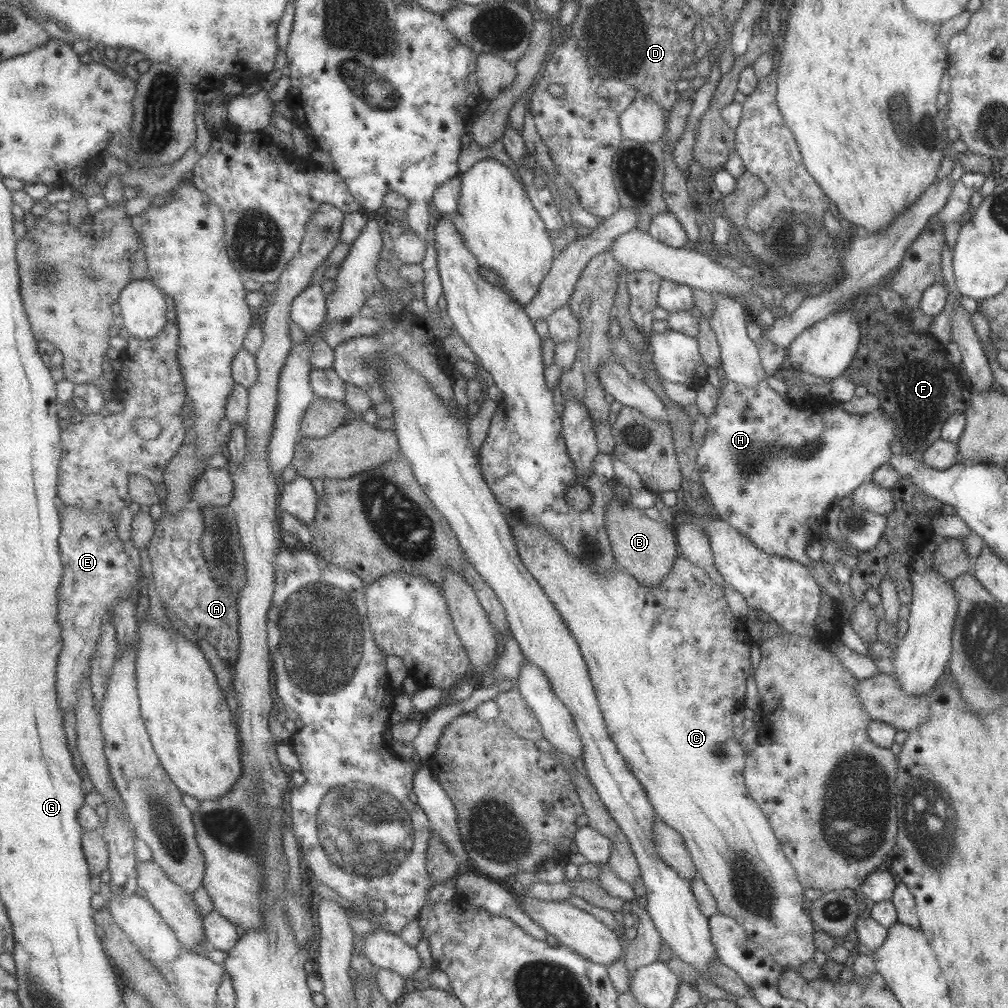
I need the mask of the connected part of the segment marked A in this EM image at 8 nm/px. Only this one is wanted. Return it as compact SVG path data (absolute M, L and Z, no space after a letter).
M194 505L180 511L180 513L170 514L166 512L158 520L156 535L154 535L149 548L154 564L154 572L156 572L156 587L162 602L165 603L164 605L168 610L172 614L177 614L180 620L184 621L198 636L203 637L212 647L215 647L219 651L221 658L232 668L232 665L237 665L238 660L241 658L241 647L243 646L239 610L241 594L238 591L228 589L228 586L220 583L212 575L211 566L208 565L208 559L204 555L203 549L204 526L206 526L204 513Z

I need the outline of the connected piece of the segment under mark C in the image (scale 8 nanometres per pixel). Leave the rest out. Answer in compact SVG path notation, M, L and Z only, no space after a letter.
M513 512L508 521L510 521L516 539L518 539L520 555L522 555L524 563L528 565L528 569L542 583L550 598L556 603L560 613L563 614L564 620L576 635L578 644L582 648L583 658L590 670L591 682L594 684L596 692L598 692L599 706L602 708L607 730L610 732L611 738L615 740L620 754L627 760L631 770L642 784L644 793L652 802L657 817L674 830L677 830L684 838L692 860L696 864L698 876L707 884L710 892L714 895L719 912L734 918L733 920L742 926L745 934L748 934L762 948L770 952L775 962L782 966L783 971L796 970L796 972L799 972L802 964L814 960L814 952L817 949L814 944L814 934L818 929L813 924L812 917L810 917L807 909L804 908L804 902L807 901L804 897L805 888L801 882L798 882L798 876L796 876L792 864L786 860L780 841L776 838L773 828L770 828L764 812L758 808L758 804L752 800L749 791L746 789L743 776L743 770L745 769L744 748L742 748L741 744L738 744L739 740L734 736L736 726L732 720L734 710L738 710L745 702L746 682L753 670L750 658L751 645L754 641L748 634L746 621L732 615L724 597L723 587L718 586L716 582L712 582L712 578L706 574L704 568L692 564L688 558L681 554L676 557L670 574L664 576L664 580L658 586L646 586L640 584L639 580L630 574L626 568L622 568L617 564L614 568L606 570L606 572L600 572L600 570L588 566L586 562L580 562L580 558L576 558L576 554L572 554L558 538L552 538L552 534L544 534L544 530L540 526L534 526L528 518L515 516Z

